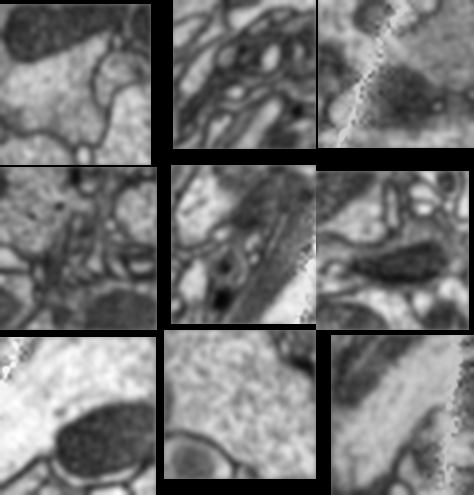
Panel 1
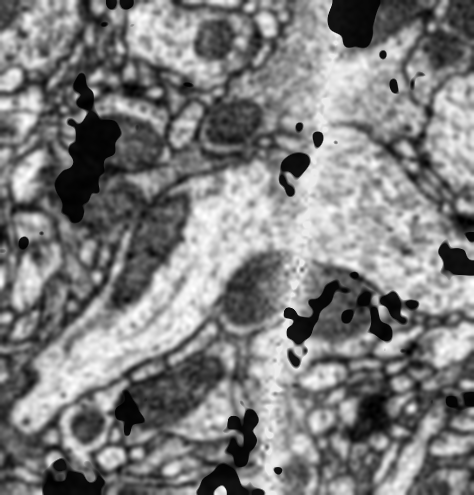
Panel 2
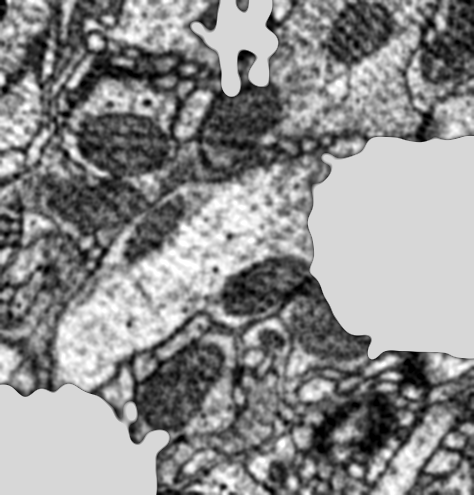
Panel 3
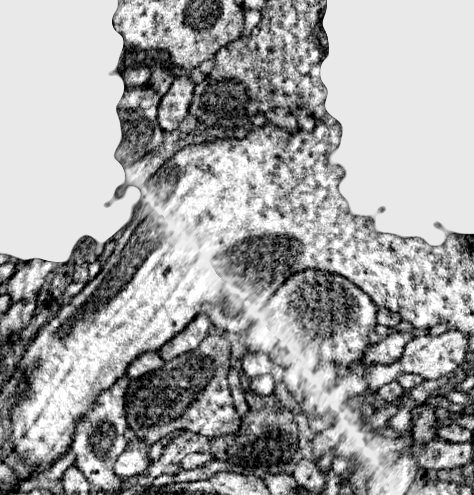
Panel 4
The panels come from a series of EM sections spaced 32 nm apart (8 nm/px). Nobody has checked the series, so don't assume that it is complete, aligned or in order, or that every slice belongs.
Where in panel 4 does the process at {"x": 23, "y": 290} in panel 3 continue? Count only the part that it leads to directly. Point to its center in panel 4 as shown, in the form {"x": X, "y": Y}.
{"x": 17, "y": 318}

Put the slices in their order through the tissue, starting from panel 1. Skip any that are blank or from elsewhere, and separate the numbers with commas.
1, 4, 2, 3

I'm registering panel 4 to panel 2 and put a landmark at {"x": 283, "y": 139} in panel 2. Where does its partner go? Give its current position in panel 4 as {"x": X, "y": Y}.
{"x": 281, "y": 121}

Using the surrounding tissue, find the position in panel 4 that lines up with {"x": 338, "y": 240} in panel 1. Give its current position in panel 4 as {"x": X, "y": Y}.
{"x": 193, "y": 432}

